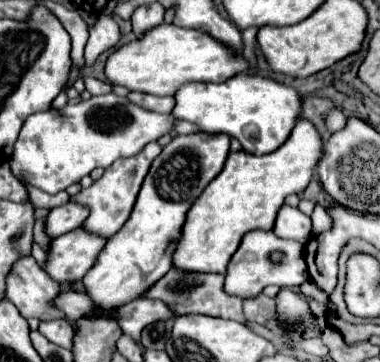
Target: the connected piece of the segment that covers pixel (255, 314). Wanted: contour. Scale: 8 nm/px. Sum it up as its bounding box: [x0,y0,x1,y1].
[244,295,276,323]

